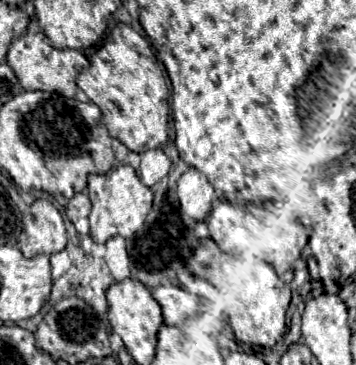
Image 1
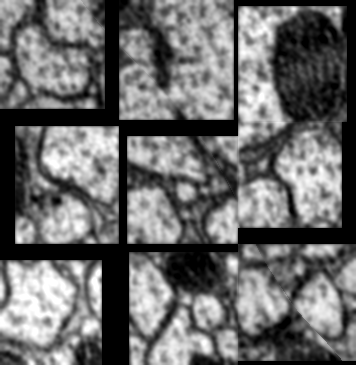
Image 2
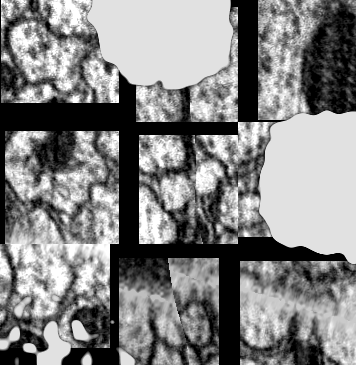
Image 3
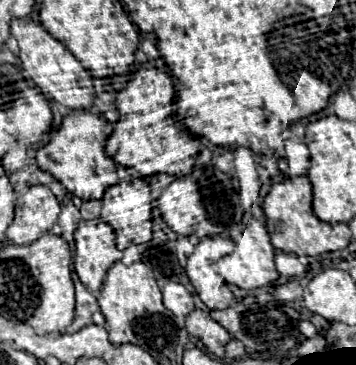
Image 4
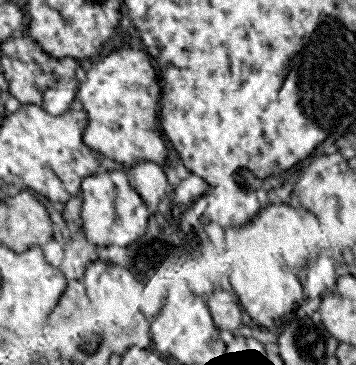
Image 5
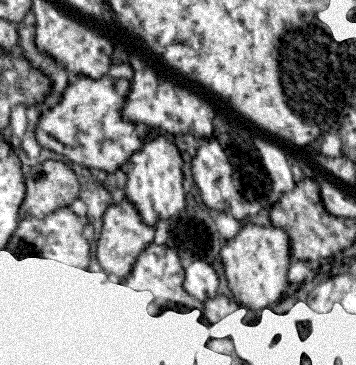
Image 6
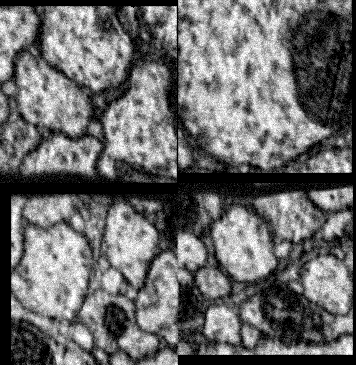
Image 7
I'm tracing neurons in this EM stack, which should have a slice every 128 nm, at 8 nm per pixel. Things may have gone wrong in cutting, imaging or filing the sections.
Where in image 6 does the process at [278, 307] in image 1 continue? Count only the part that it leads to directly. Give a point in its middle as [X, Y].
[258, 265]

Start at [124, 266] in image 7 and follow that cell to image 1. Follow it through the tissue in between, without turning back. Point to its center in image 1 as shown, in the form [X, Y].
[134, 312]

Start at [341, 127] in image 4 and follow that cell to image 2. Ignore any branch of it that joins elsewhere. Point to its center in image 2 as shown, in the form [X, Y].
[320, 176]

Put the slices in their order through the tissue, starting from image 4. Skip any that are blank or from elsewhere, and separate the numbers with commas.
4, 6, 7, 2, 5, 3, 1

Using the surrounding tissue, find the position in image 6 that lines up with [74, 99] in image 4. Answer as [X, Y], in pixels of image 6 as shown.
[92, 64]

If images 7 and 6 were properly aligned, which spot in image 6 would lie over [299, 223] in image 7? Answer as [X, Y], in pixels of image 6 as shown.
[320, 242]

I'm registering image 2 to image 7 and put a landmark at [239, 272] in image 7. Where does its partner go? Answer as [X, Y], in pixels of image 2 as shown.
[248, 319]

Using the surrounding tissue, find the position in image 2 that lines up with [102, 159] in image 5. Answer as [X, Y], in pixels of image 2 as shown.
[134, 171]

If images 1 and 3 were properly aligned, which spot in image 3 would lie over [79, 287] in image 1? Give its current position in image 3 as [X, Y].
[89, 283]

